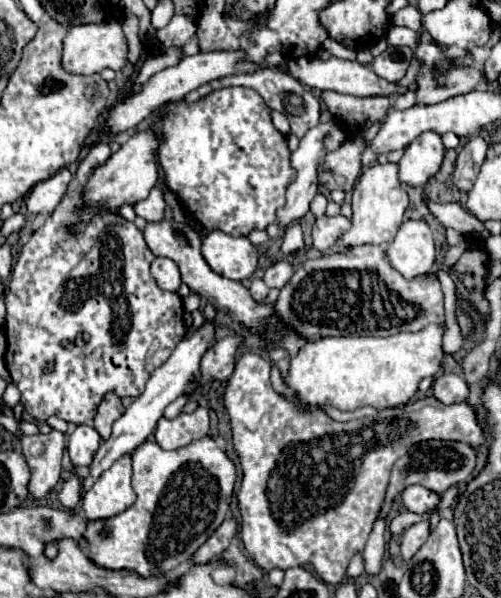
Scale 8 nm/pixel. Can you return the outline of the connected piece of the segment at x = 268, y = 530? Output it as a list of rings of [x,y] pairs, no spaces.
[[[245,352],[225,388],[225,406],[231,416],[233,444],[243,468],[243,482],[239,490],[241,540],[255,564],[267,572],[273,568],[289,570],[309,562],[323,582],[343,582],[353,554],[365,548],[373,522],[381,512],[389,474],[397,458],[401,458],[413,444],[425,440],[453,440],[469,444],[471,448],[485,444],[477,412],[467,402],[445,406],[433,398],[423,398],[413,404],[385,408],[369,418],[335,422],[319,408],[305,408],[299,402],[277,394],[271,386],[269,372],[271,362],[263,360],[259,354]]]

